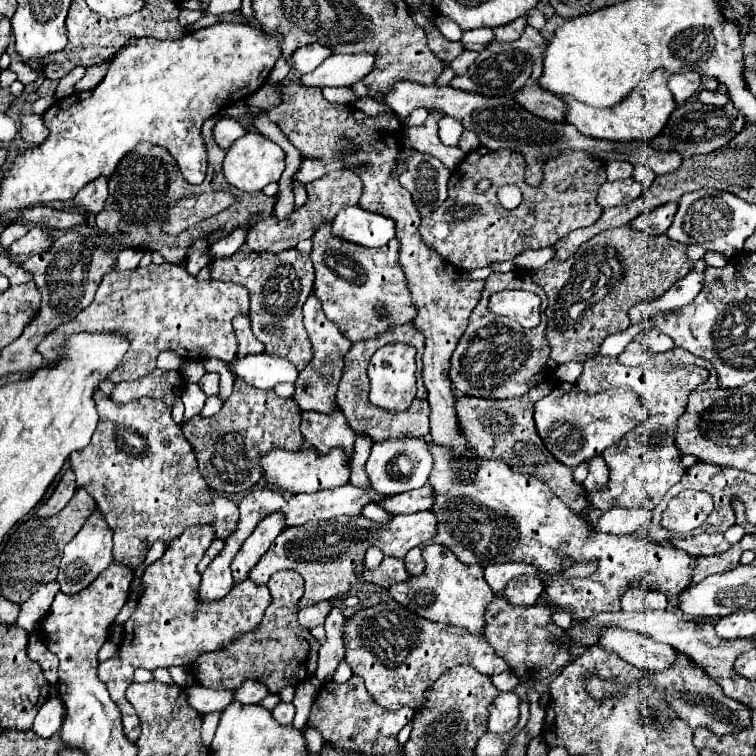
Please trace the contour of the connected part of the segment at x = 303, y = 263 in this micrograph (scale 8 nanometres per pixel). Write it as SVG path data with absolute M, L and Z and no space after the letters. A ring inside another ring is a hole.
M245 244L231 256L223 260L215 260L211 264L213 280L231 280L243 284L249 290L249 318L251 328L257 340L265 344L265 352L271 356L287 358L295 364L297 370L303 370L311 360L311 342L303 328L301 306L313 290L313 264L309 256L299 254L295 248L281 254L255 254ZM265 324L277 324L281 328L281 336L273 336L273 332L265 332Z

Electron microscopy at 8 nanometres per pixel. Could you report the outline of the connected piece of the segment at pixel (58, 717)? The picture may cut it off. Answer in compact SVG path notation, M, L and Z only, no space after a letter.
M59 698L47 700L37 712L37 718L33 722L33 732L41 738L49 738L49 736L57 734L63 724L63 716L65 716L65 708L63 708L61 700Z

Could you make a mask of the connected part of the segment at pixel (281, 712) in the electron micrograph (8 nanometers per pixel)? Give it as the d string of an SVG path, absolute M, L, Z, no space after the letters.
M279 702L271 712L273 712L273 718L275 718L279 724L291 724L291 722L293 722L293 716L295 716L295 706L293 706L293 704Z

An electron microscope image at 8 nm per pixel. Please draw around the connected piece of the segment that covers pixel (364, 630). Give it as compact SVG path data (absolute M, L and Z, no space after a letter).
M395 600L359 610L347 620L345 660L353 674L365 680L369 696L387 710L397 710L401 706L417 710L425 688L453 666L469 664L487 676L509 670L507 662L495 654L485 636L473 636L457 626L423 620Z

